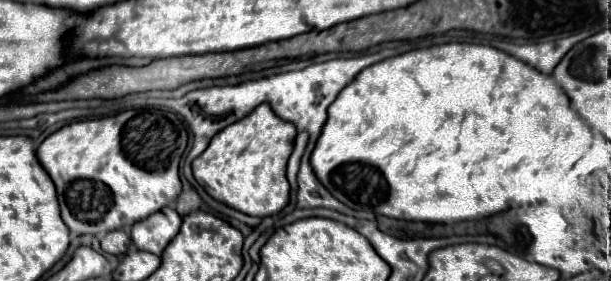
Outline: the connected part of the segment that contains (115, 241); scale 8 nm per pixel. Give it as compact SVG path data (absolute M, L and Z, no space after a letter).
M111 231L101 239L101 249L111 255L123 255L129 247L129 235L125 231Z

